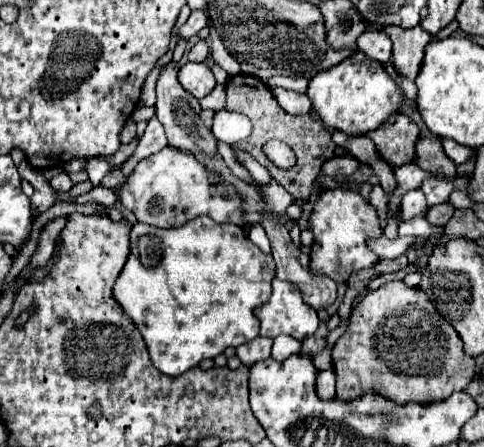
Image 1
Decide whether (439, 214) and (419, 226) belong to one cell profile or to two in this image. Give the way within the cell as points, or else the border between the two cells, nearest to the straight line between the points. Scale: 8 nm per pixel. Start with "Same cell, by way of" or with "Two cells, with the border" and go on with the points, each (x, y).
Two cells, with the border (424, 215), (426, 216), (426, 219), (428, 220), (428, 223), (430, 223), (430, 225), (433, 225), (434, 227), (438, 226), (443, 228)

